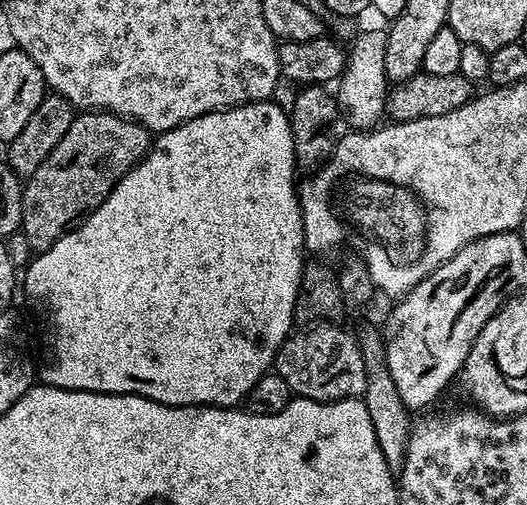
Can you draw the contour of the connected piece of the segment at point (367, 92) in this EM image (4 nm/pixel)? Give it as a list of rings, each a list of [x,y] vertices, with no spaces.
[[[370,29],[362,32],[347,50],[346,65],[339,77],[336,98],[343,118],[348,119],[350,127],[366,131],[377,126],[385,114],[389,81],[384,71],[385,52],[387,50],[387,30]]]

